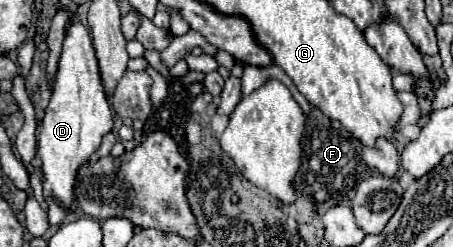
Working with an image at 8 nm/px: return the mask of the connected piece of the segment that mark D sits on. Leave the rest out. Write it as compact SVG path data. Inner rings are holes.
M70 22L66 26L64 48L58 62L52 98L46 108L46 116L40 124L38 134L38 152L42 156L42 170L44 170L42 184L44 184L44 196L50 206L48 220L52 226L62 224L66 216L64 206L76 204L74 200L76 170L96 152L96 148L102 142L102 136L110 130L112 130L112 114L104 86L100 82L100 70L90 32L84 30L84 24ZM58 202L62 202L64 206L60 206Z

